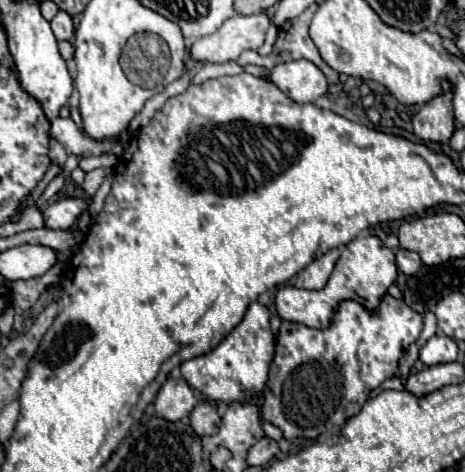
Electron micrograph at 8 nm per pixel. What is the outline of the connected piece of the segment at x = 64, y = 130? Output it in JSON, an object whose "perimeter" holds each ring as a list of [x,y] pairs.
{"perimeter":[[[57,117],[51,121],[51,137],[55,137],[69,155],[79,155],[79,157],[99,157],[107,153],[121,155],[125,149],[125,143],[121,143],[119,139],[93,141],[85,133],[79,133],[79,127],[70,117]]]}

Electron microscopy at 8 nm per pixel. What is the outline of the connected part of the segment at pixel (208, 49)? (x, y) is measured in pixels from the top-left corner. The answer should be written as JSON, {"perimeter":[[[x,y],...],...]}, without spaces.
{"perimeter":[[[265,13],[251,17],[229,17],[215,33],[201,37],[189,49],[193,61],[207,63],[227,63],[237,61],[247,49],[259,49],[269,27],[269,17]]]}

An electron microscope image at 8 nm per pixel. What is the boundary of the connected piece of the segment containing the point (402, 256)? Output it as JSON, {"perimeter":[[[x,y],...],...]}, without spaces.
{"perimeter":[[[399,249],[397,251],[397,265],[399,265],[399,271],[403,271],[405,275],[411,275],[423,267],[423,261],[417,253],[407,251],[407,249]]]}

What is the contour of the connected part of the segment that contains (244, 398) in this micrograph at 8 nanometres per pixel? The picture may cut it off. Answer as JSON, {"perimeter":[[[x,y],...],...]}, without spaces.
{"perimeter":[[[253,301],[243,321],[207,355],[181,363],[185,381],[211,403],[257,403],[267,383],[269,365],[275,353],[275,337],[269,325],[269,311],[265,305]]]}

